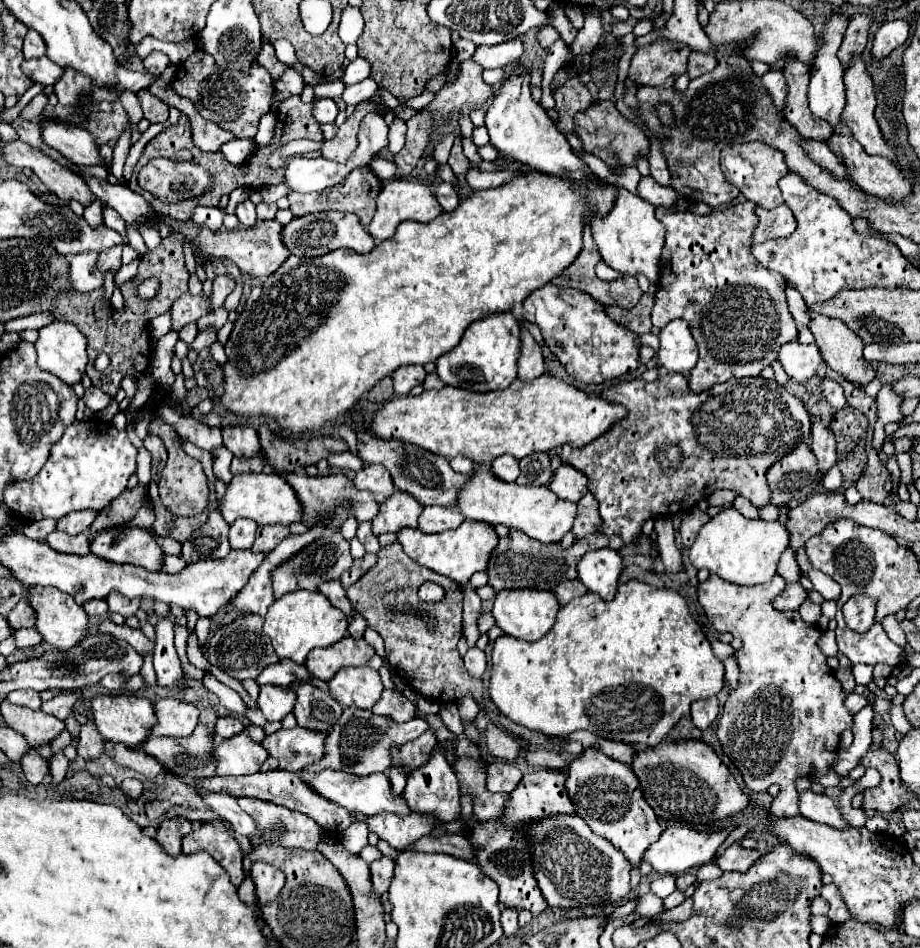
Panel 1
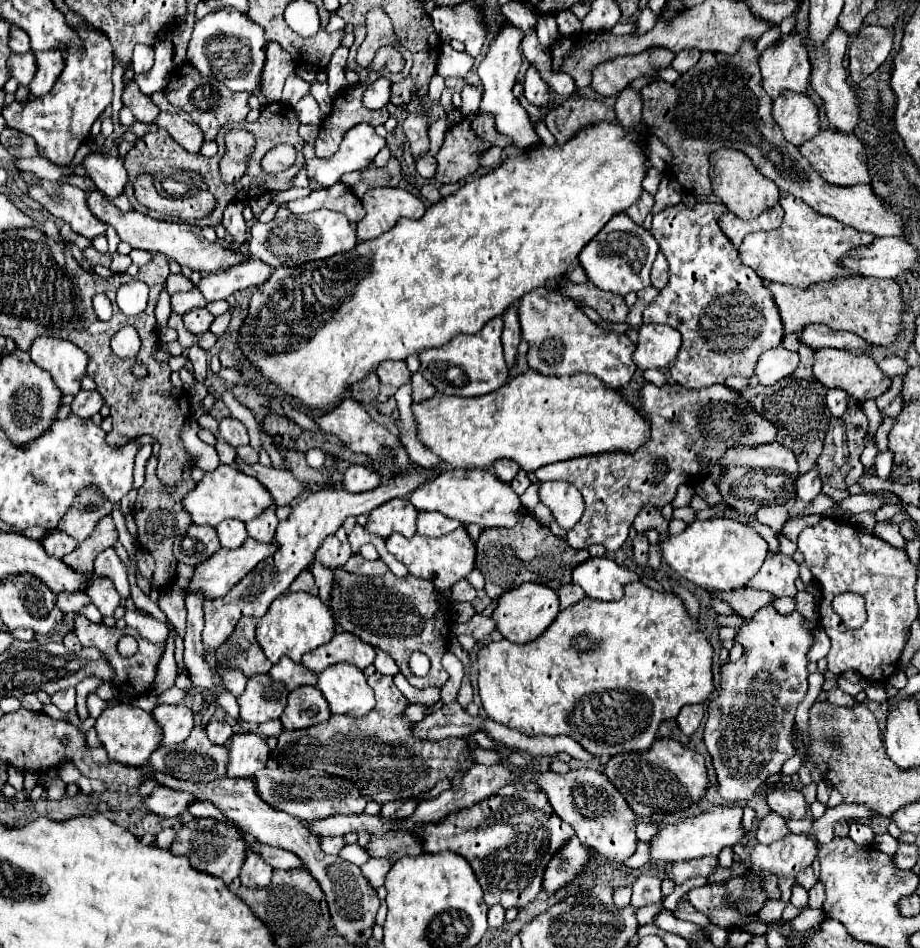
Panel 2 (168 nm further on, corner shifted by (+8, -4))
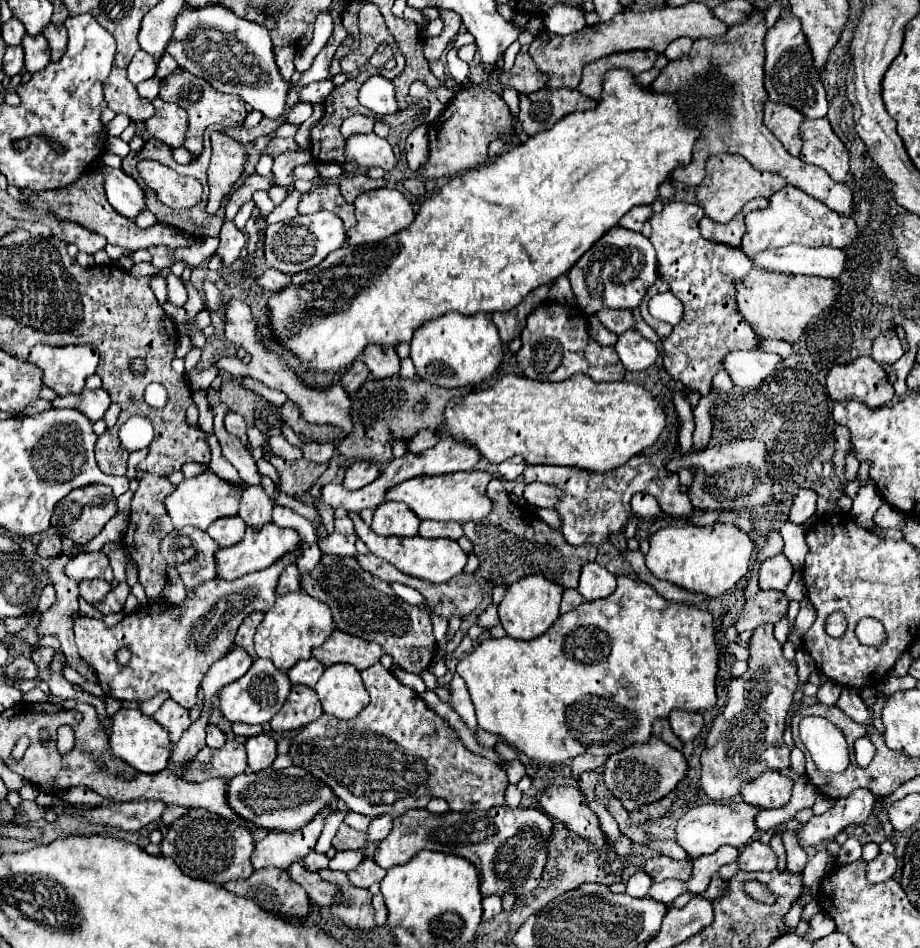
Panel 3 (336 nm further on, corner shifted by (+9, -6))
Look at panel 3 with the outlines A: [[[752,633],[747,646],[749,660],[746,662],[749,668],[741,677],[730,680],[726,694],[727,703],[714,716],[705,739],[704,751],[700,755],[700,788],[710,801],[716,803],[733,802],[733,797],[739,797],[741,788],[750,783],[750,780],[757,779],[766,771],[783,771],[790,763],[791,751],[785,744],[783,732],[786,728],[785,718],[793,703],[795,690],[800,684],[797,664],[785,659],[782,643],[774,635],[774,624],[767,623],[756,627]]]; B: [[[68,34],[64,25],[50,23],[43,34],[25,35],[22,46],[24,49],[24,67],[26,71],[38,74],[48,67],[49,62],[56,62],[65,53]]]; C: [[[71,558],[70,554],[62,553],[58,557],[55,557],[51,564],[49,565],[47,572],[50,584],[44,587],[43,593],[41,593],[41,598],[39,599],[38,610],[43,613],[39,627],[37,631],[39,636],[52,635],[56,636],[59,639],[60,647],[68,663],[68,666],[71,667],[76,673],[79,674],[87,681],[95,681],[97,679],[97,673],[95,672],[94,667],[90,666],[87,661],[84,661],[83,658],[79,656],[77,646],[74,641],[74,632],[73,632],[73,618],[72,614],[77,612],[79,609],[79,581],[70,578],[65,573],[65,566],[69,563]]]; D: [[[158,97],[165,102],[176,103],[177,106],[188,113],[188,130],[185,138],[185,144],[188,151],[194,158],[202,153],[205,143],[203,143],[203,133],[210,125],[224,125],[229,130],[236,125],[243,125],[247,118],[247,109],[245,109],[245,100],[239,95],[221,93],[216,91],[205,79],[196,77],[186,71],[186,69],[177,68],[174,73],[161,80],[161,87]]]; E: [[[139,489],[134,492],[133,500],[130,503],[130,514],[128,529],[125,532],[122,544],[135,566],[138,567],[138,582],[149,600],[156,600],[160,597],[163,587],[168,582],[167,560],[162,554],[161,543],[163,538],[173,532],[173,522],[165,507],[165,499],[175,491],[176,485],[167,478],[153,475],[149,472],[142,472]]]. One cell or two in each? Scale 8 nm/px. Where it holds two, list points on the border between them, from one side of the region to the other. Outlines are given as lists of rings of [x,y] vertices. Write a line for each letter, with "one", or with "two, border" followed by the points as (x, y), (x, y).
A: one
B: two, border (43, 34), (48, 43), (51, 61)
C: two, border (51, 583), (55, 591), (55, 599), (51, 606), (43, 613)
D: one
E: one

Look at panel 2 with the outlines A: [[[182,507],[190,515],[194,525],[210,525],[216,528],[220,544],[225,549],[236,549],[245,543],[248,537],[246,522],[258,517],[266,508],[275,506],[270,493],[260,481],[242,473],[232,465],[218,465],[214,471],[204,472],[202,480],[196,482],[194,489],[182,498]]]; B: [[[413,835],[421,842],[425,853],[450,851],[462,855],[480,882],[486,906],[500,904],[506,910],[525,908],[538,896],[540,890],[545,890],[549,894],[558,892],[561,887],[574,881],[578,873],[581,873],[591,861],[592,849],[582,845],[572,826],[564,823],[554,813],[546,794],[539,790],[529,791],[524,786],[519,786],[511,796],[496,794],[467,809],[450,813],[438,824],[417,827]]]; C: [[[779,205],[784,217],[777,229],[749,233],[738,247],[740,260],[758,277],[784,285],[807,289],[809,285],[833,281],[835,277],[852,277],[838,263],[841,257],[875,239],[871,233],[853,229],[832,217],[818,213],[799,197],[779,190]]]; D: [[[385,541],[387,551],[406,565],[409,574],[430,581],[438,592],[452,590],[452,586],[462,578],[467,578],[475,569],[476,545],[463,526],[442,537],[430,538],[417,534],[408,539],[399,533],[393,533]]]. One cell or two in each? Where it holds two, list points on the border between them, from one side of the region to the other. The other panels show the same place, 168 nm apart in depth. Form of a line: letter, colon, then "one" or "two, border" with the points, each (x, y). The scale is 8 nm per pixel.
A: two, border (245, 523), (242, 520), (231, 517), (225, 518), (215, 527)
B: two, border (575, 836), (571, 837), (547, 863), (541, 881), (543, 889)
C: one
D: one

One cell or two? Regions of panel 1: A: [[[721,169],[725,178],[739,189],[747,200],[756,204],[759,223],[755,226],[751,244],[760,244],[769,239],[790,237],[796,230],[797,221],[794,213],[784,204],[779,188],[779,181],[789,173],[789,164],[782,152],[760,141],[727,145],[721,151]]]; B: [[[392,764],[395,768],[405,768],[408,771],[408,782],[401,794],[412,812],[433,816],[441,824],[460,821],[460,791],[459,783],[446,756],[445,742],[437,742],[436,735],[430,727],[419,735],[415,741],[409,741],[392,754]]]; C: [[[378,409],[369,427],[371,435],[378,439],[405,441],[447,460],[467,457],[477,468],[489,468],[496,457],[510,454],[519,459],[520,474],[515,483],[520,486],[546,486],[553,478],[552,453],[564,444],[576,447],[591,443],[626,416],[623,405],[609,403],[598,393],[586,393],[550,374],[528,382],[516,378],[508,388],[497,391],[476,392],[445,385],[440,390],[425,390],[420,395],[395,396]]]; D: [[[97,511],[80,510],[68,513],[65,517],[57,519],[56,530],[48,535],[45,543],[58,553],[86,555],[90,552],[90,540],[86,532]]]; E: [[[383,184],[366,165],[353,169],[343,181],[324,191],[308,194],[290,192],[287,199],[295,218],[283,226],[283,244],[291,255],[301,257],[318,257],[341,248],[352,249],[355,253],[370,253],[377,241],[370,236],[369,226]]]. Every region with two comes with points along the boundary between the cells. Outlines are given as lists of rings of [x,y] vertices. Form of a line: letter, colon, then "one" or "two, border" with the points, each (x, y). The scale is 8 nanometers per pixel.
A: two, border (783, 204), (772, 208), (756, 206)
B: two, border (436, 741), (428, 759), (419, 767), (408, 772)
C: two, border (551, 453), (549, 451), (533, 451), (519, 459)
D: two, border (56, 530), (68, 534), (77, 534), (82, 531), (85, 533)
E: two, border (295, 218), (303, 214), (323, 210), (347, 211), (353, 212), (359, 222), (368, 230)

